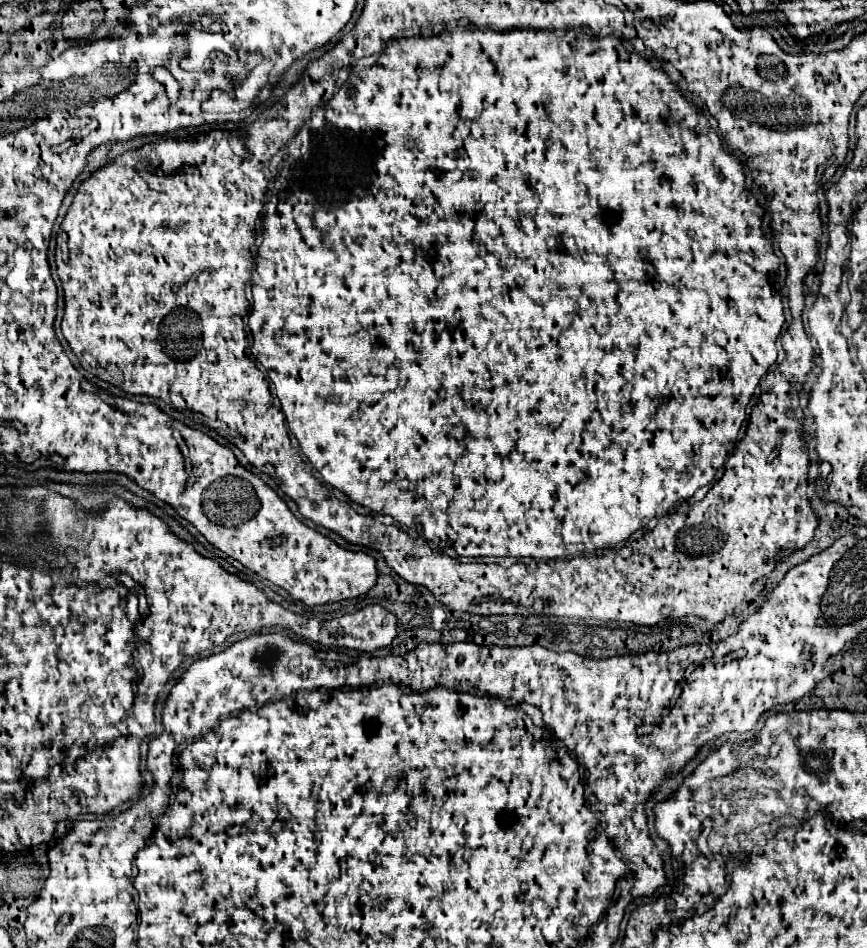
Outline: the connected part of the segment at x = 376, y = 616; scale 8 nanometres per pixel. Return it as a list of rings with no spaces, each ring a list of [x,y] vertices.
[[[378,604],[364,606],[354,613],[346,614],[339,618],[321,621],[318,618],[298,620],[296,632],[304,638],[312,639],[324,646],[336,645],[342,649],[362,650],[362,652],[374,652],[378,648],[388,646],[396,636],[396,616],[388,612],[386,608]]]

